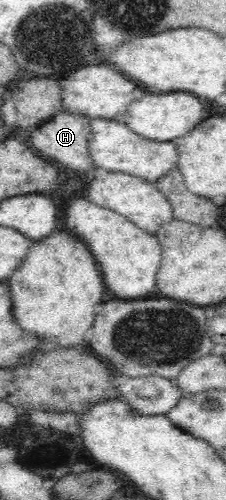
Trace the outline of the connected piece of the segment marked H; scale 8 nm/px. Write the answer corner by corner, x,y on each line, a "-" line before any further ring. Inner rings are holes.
64,109
55,113
49,121
31,129
31,143
33,143
34,149
41,153
41,157
51,160
57,166
63,165
65,169
71,169
77,173
89,171
91,167
95,166
87,145
91,136
90,121
91,119
85,115
75,115

